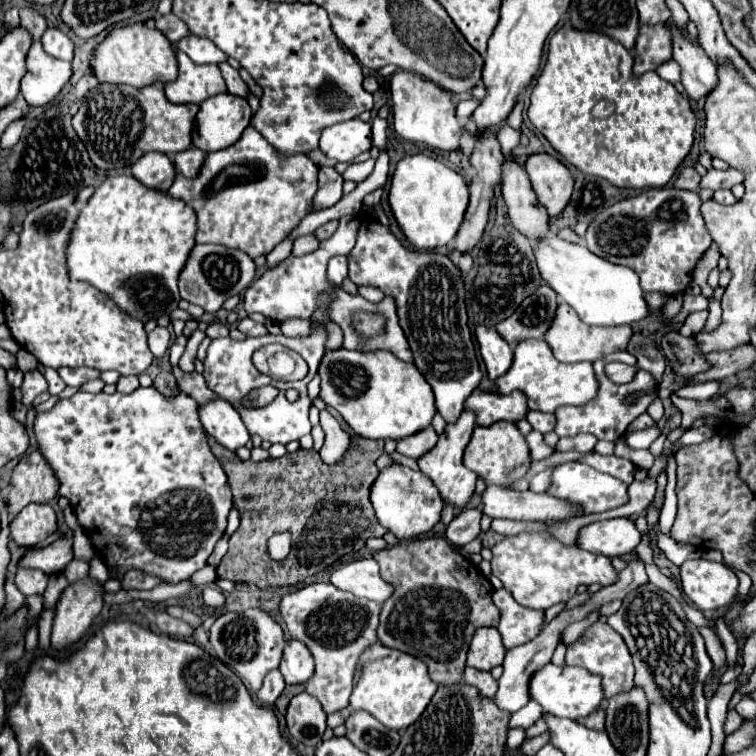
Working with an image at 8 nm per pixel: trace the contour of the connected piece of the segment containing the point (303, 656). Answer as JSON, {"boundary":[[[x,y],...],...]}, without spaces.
{"boundary":[[[288,641],[284,649],[284,657],[280,663],[280,673],[288,685],[306,683],[314,673],[314,659],[312,653],[300,641]]]}

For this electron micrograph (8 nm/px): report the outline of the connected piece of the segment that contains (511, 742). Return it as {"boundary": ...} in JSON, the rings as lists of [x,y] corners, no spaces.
{"boundary":[[[514,728],[508,731],[506,743],[509,751],[513,751],[521,746],[521,744],[525,740],[524,731],[525,730],[522,728]]]}

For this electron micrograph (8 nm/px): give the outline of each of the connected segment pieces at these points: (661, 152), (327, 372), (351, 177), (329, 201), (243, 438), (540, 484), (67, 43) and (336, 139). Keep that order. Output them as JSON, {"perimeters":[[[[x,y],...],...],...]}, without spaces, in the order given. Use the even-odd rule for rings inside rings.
{"perimeters":[[[[562,27],[548,47],[548,61],[530,95],[528,119],[548,139],[548,143],[576,169],[586,175],[612,181],[616,187],[664,187],[676,173],[694,143],[696,117],[688,97],[656,73],[636,77],[632,73],[632,53],[608,35]]],[[[326,351],[320,361],[320,397],[334,407],[352,431],[366,439],[396,439],[412,435],[432,423],[434,393],[414,363],[400,361],[390,351]]],[[[374,159],[362,161],[362,163],[352,163],[346,171],[344,171],[344,179],[346,181],[354,181],[354,183],[362,183],[374,169]]],[[[320,167],[320,175],[318,175],[318,191],[314,197],[316,211],[322,211],[326,207],[332,207],[336,201],[340,201],[342,197],[342,175],[336,173],[334,167]]],[[[214,399],[204,405],[198,405],[198,417],[208,435],[212,435],[220,445],[236,451],[248,443],[248,431],[228,401]]],[[[546,469],[546,471],[538,473],[538,475],[530,481],[530,491],[534,491],[534,493],[544,493],[546,487],[550,485],[550,483],[548,483],[548,481],[550,481],[550,475],[552,475],[552,469]]],[[[50,27],[46,29],[44,37],[42,37],[42,45],[44,45],[44,51],[58,57],[58,59],[64,59],[64,61],[72,61],[72,53],[74,53],[74,43],[72,39],[62,33],[60,29],[56,27]]],[[[360,119],[326,127],[320,137],[320,151],[338,163],[348,163],[360,153],[370,151],[370,147],[372,147],[370,125]]]]}

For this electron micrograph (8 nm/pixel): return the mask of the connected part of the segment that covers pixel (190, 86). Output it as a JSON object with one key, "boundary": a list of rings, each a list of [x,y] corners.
{"boundary":[[[178,53],[180,73],[178,79],[166,85],[166,97],[172,103],[196,103],[200,105],[208,97],[218,93],[226,93],[226,83],[216,65],[198,65],[186,57],[186,53]]]}

